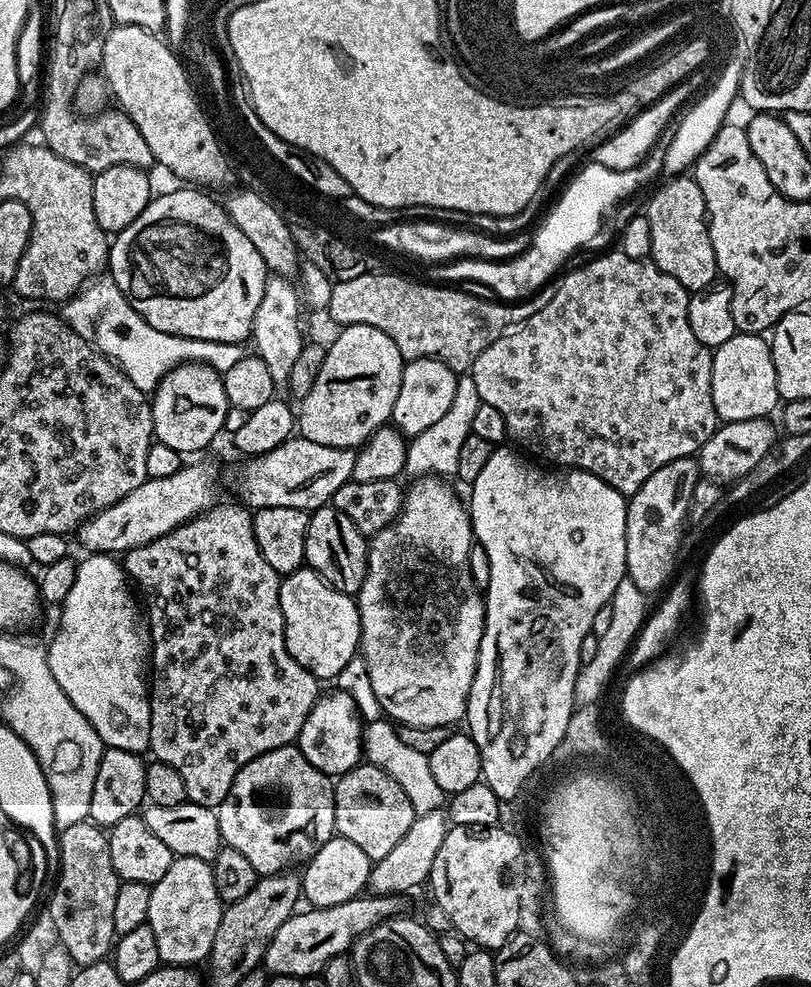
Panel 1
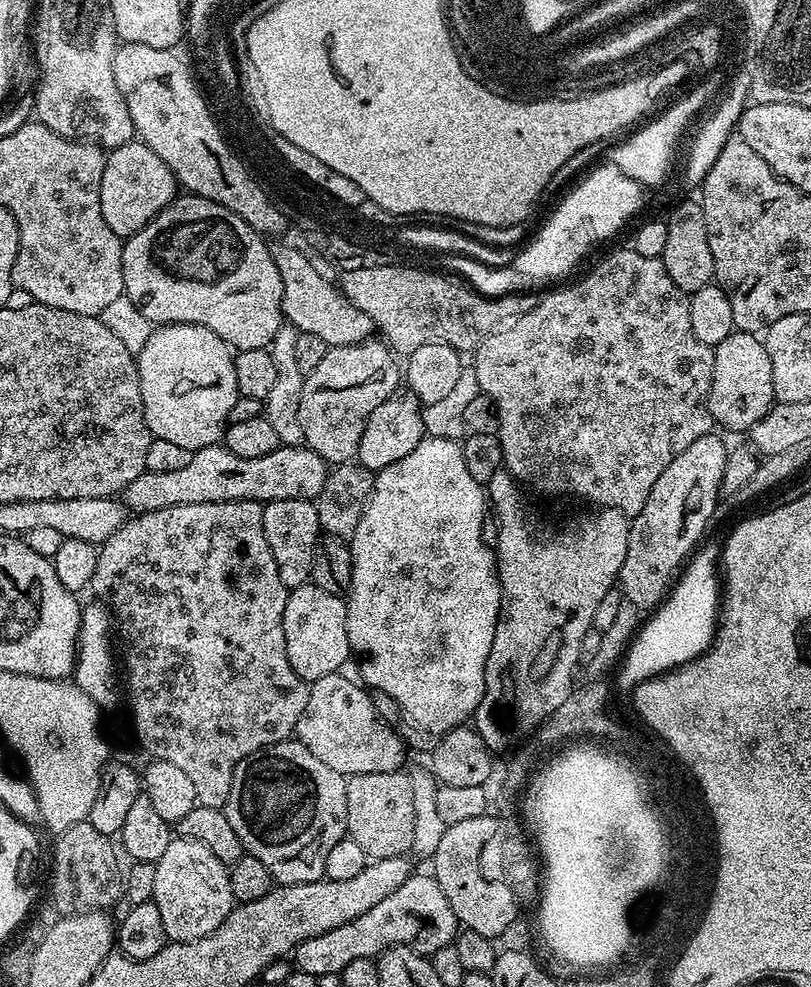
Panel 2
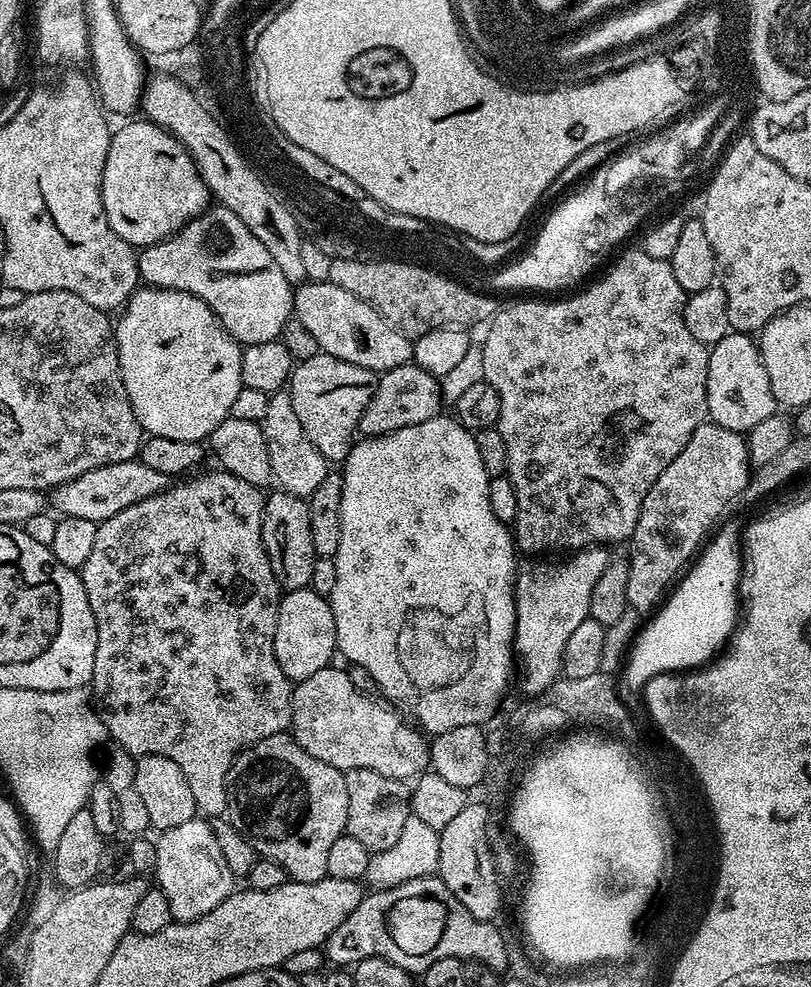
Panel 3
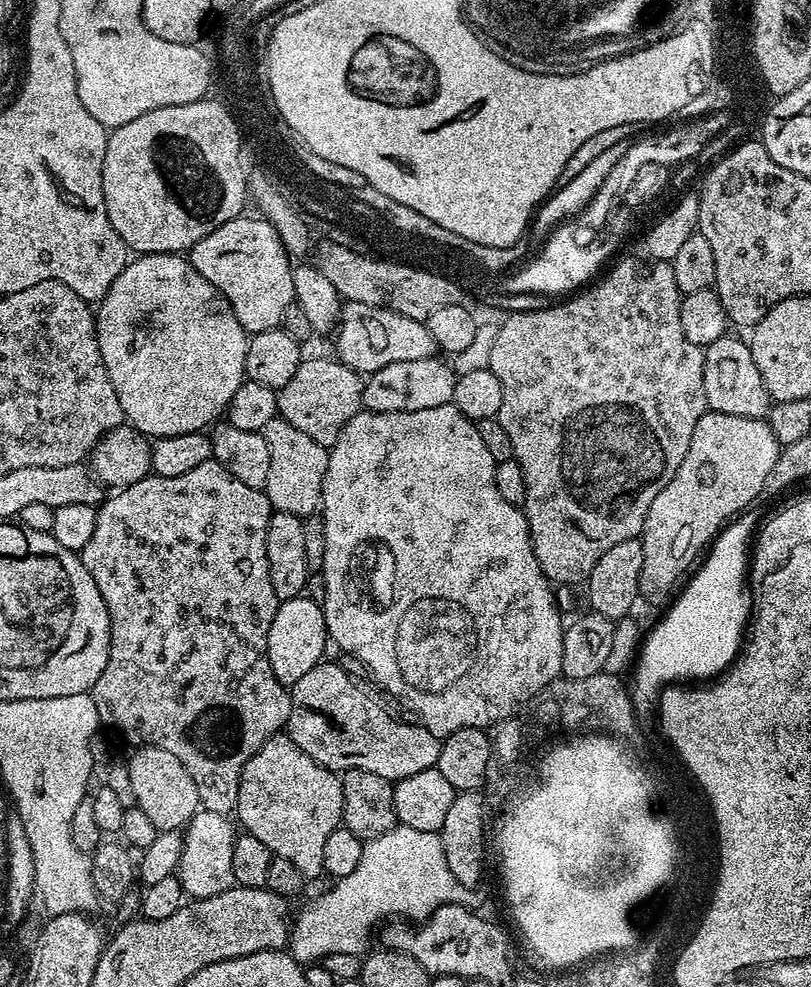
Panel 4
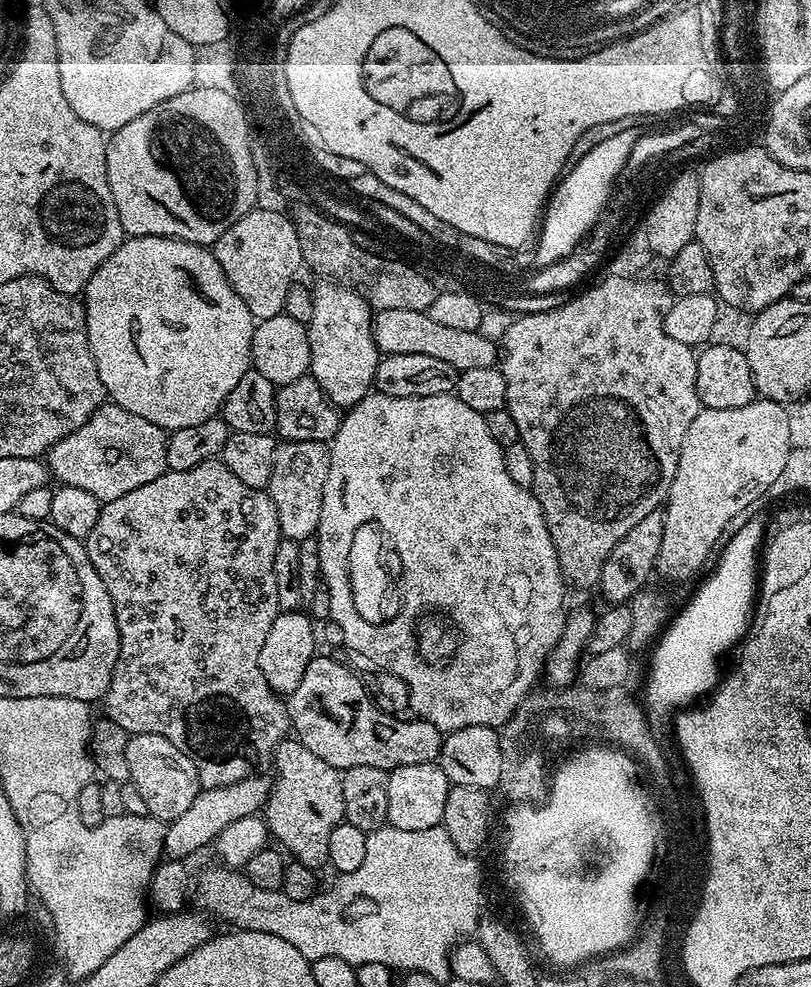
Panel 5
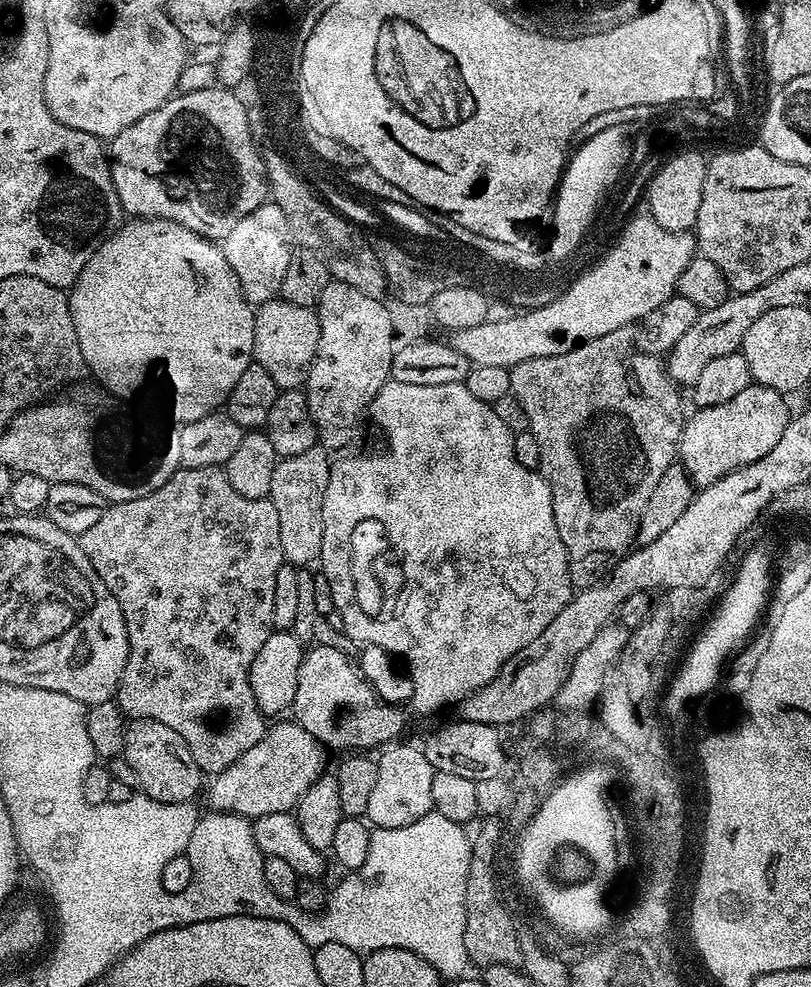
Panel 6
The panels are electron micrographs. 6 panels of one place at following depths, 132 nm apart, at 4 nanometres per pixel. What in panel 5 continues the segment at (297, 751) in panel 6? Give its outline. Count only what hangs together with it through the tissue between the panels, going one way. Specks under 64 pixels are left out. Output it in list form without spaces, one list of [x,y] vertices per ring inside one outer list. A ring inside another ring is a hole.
[[[253,774],[242,782],[234,782],[230,786],[206,788],[200,791],[194,803],[178,818],[174,818],[164,830],[164,856],[169,860],[187,861],[188,856],[195,854],[215,841],[216,836],[238,818],[257,815],[268,801],[269,777]]]

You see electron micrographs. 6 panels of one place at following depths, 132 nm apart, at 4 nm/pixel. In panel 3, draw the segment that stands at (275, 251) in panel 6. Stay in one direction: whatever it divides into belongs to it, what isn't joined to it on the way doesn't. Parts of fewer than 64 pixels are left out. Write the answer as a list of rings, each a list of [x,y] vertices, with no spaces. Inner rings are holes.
[[[209,207],[201,216],[195,216],[165,240],[151,244],[138,256],[141,281],[149,288],[169,288],[175,292],[189,292],[197,296],[220,319],[220,324],[235,338],[237,344],[247,346],[258,342],[270,342],[283,333],[288,320],[293,319],[293,285],[268,257],[268,252],[246,230],[246,222],[228,208]]]

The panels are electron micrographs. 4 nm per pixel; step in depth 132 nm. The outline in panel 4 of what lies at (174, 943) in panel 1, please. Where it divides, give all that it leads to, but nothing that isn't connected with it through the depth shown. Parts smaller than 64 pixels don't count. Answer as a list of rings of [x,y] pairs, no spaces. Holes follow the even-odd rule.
[[[201,810],[186,825],[178,875],[185,893],[192,900],[210,898],[214,894],[222,894],[227,888],[233,887],[232,855],[238,832],[234,824],[232,829],[231,823],[233,824],[233,821],[228,816]]]

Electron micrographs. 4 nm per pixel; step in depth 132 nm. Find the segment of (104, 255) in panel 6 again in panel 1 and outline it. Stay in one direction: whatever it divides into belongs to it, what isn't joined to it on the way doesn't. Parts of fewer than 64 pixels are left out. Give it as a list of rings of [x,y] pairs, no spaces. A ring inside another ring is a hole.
[[[179,364],[171,368],[151,393],[152,434],[159,443],[182,454],[200,452],[216,435],[224,432],[228,399],[224,377],[208,364]]]

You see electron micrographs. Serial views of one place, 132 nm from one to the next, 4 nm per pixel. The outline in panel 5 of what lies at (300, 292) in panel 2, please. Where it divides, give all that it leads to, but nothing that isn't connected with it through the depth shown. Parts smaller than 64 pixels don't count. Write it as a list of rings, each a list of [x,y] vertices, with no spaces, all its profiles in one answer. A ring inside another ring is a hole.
[[[379,310],[375,313],[372,333],[381,353],[390,354],[427,354],[442,362],[450,362],[457,373],[475,370],[478,366],[497,367],[498,344],[482,333],[470,330],[453,330],[434,322],[427,312],[418,310]]]

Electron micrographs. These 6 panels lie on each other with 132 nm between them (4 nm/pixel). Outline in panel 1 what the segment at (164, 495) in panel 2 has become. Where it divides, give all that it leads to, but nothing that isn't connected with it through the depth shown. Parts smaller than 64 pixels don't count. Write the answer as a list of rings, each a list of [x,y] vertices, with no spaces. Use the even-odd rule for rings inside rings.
[[[290,438],[274,450],[243,461],[236,476],[236,492],[249,509],[290,506],[294,510],[313,513],[327,505],[346,481],[352,479],[356,452],[351,448],[322,446],[303,438]]]

